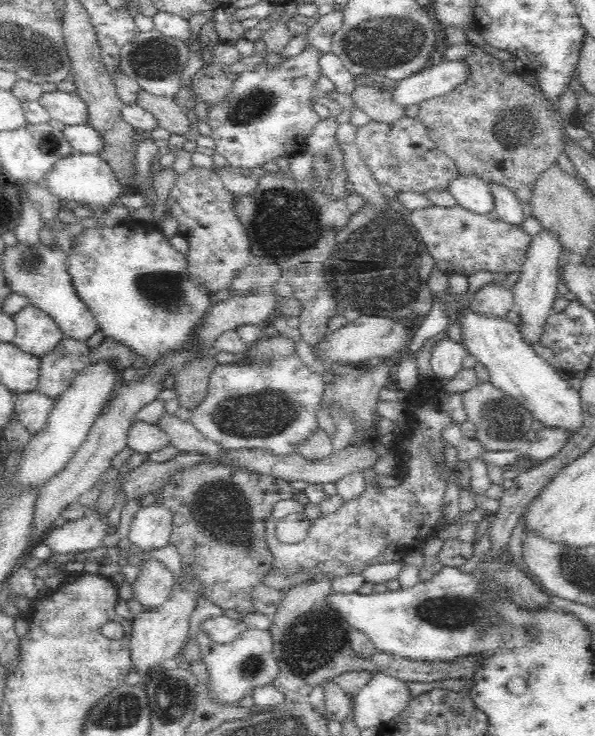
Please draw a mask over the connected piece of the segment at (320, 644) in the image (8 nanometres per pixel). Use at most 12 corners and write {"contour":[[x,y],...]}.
{"contour":[[332,566],[285,594],[269,632],[286,703],[352,671],[406,682],[473,678],[481,660],[356,656],[326,601]]}

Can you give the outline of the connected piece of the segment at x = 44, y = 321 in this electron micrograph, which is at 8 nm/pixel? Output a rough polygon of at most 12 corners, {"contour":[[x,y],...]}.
{"contour":[[34,305],[11,317],[13,343],[38,358],[63,337]]}

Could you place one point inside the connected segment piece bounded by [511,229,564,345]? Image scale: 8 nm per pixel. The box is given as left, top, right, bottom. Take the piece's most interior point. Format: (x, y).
(534, 293)

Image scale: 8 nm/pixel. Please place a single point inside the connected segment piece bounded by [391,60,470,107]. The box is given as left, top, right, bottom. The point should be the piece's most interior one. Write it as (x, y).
(428, 83)

